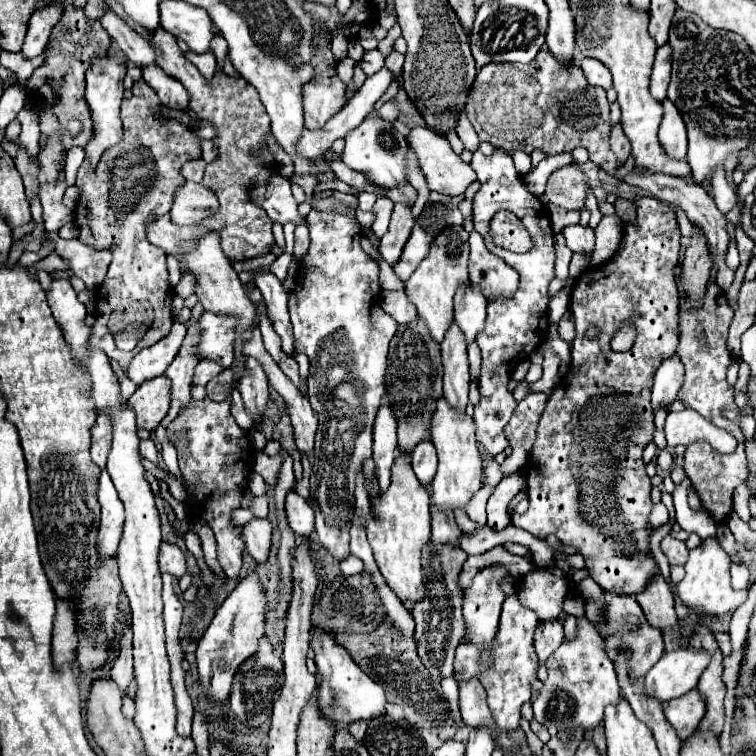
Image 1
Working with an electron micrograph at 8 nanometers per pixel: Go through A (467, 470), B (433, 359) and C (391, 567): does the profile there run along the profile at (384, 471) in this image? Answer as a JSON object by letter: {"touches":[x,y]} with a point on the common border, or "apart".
{"A":"apart","B":{"touches":[396,423]},"C":{"touches":[390,474]}}

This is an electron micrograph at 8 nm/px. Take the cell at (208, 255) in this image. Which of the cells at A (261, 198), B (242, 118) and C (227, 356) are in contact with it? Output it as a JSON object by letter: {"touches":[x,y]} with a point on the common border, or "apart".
{"A":"apart","B":{"touches":[201,235]},"C":{"touches":[229,314]}}

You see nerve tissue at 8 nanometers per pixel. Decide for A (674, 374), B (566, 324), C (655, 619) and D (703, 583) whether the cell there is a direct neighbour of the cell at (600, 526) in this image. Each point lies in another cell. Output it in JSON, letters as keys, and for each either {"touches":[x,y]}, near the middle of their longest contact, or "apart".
{"A":{"touches":[653,379]},"B":{"touches":[574,326]},"C":{"touches":[648,581]},"D":"apart"}

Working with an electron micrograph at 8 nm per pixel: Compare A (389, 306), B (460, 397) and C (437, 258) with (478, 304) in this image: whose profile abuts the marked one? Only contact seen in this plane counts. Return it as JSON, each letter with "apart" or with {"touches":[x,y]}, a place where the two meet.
{"A":"apart","B":{"touches":[461,330]},"C":{"touches":[454,296]}}

